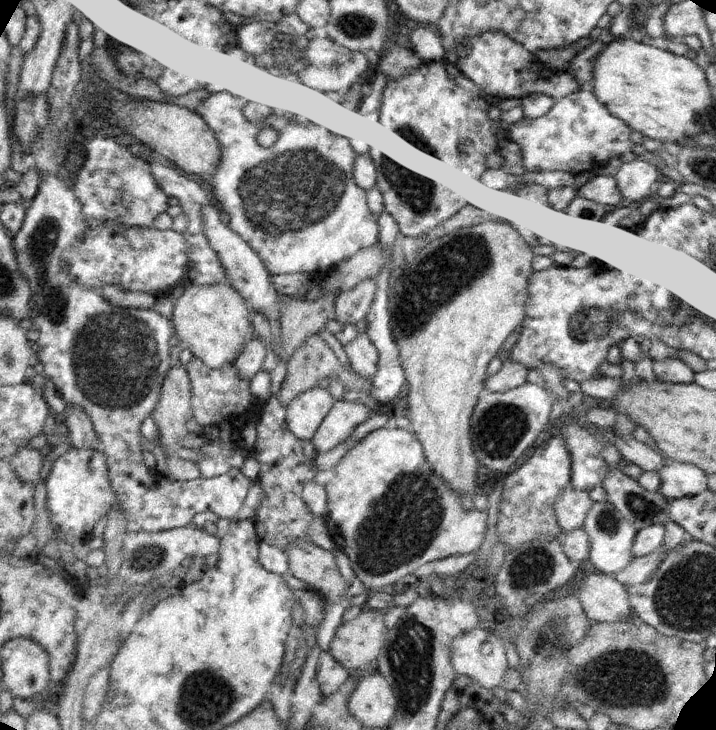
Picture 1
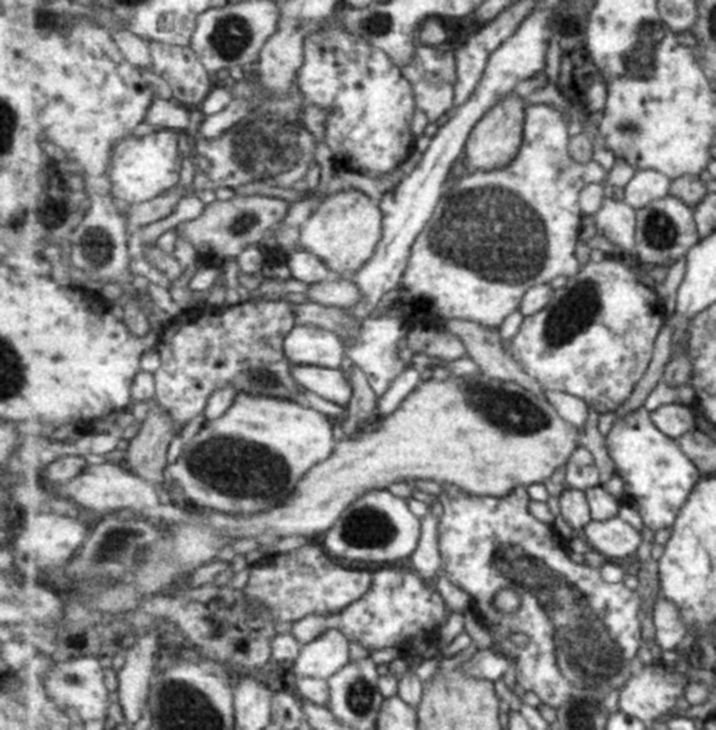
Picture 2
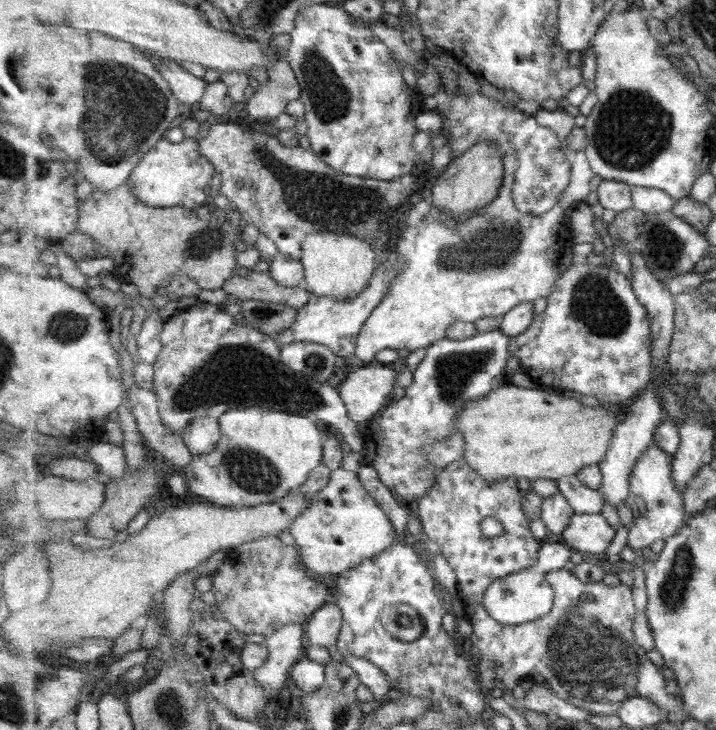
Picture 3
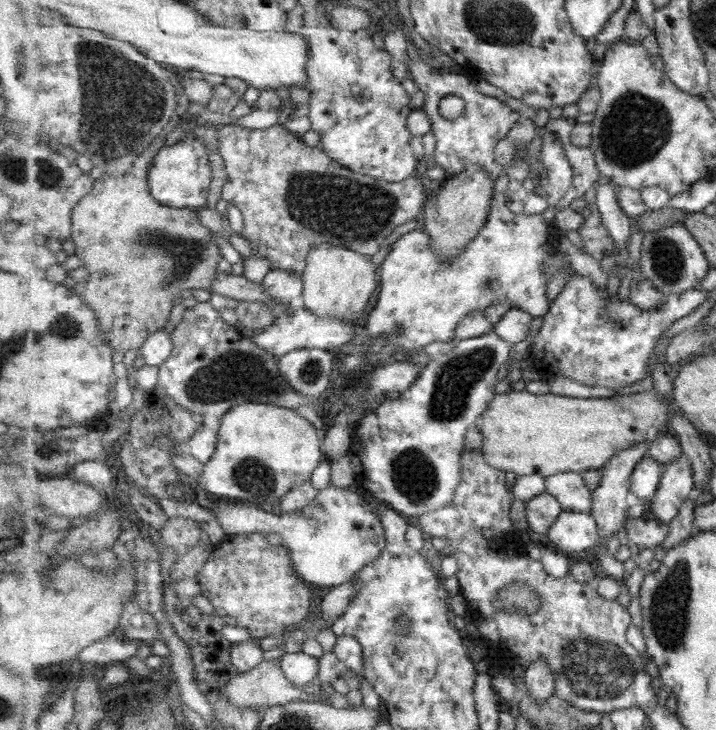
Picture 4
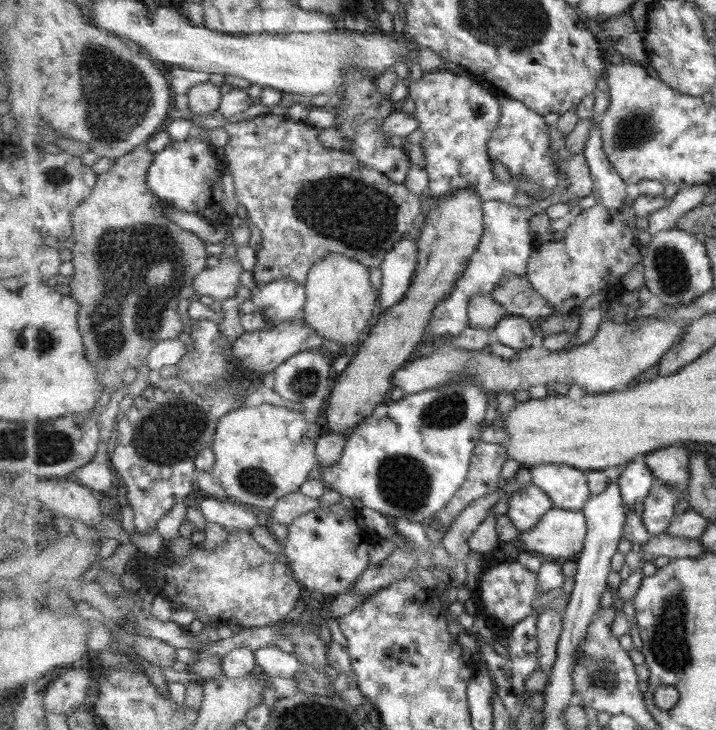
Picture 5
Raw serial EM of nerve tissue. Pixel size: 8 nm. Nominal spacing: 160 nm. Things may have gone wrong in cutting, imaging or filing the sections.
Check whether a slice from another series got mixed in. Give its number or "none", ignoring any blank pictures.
none

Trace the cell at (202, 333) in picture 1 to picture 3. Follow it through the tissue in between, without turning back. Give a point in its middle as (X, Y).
(340, 265)

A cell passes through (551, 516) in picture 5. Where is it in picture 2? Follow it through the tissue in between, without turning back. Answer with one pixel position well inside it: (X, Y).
(615, 538)

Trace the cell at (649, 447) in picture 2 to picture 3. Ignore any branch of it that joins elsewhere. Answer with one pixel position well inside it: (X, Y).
(653, 480)

